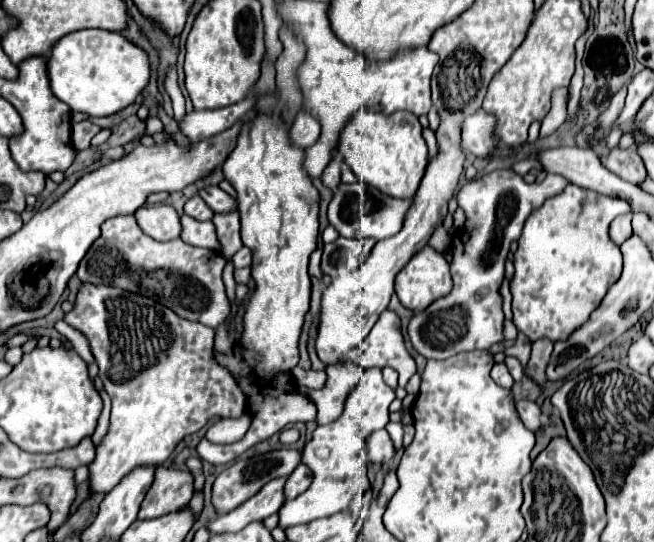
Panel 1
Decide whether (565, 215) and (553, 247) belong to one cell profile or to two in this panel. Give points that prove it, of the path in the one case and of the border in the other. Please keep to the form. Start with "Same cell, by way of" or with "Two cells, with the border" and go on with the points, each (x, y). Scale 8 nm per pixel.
Same cell, by way of (565, 232)

